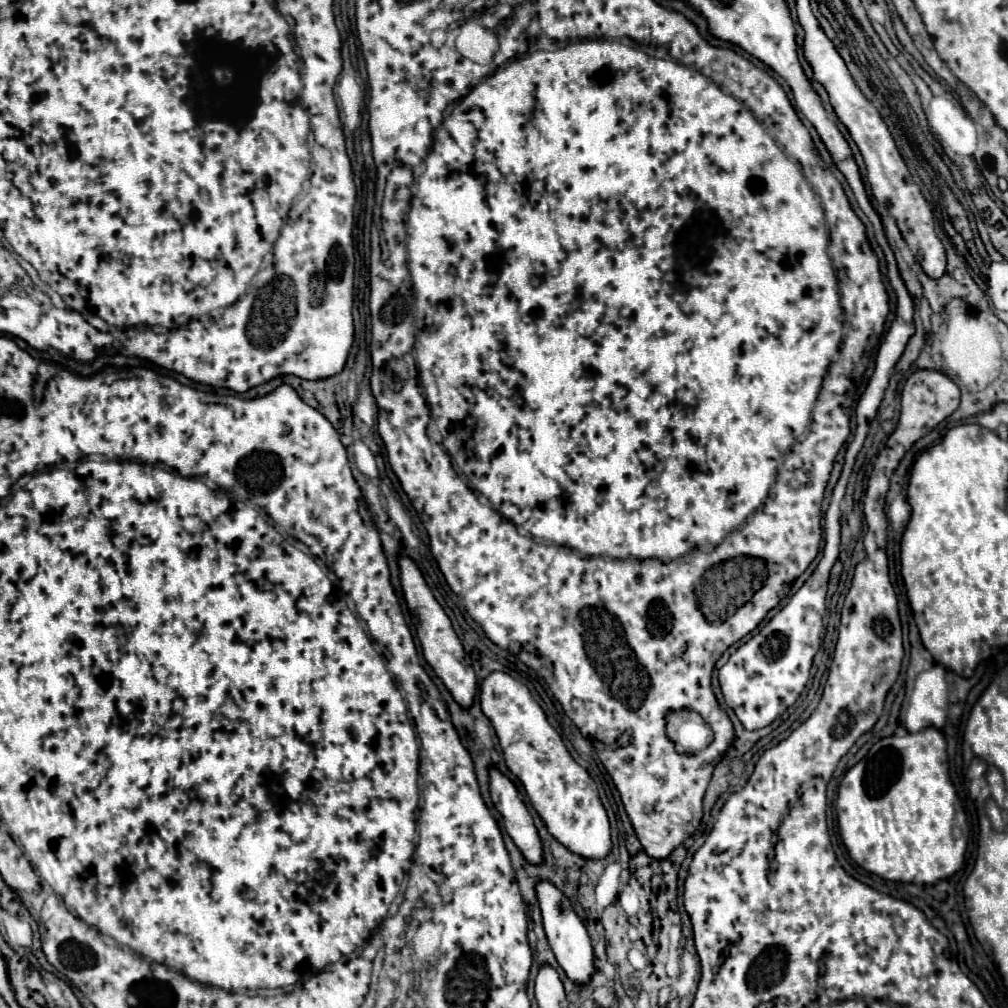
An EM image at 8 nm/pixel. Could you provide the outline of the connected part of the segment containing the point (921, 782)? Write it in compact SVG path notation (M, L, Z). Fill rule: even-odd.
M936 727L876 741L868 755L846 771L838 787L835 807L840 837L850 857L860 867L882 879L932 885L964 867L968 842L967 816L959 813L962 803L948 777L946 739Z

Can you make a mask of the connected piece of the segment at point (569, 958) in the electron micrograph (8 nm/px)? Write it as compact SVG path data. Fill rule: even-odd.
M540 881L536 885L536 893L538 893L540 909L542 909L544 931L546 931L548 943L556 955L558 965L564 969L566 977L570 981L574 981L576 985L590 983L590 979L594 975L594 955L592 955L592 945L590 945L590 937L586 933L584 923L578 919L578 915L570 907L570 901L566 897L562 897L562 893L558 893L558 889L554 889L554 885L550 885L548 881Z

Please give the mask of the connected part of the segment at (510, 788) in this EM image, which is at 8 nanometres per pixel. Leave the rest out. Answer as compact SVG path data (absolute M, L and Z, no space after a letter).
M490 769L490 795L496 811L504 819L504 827L524 859L532 865L540 865L542 859L542 843L534 821L518 795L518 789L510 779L506 779L498 769Z

